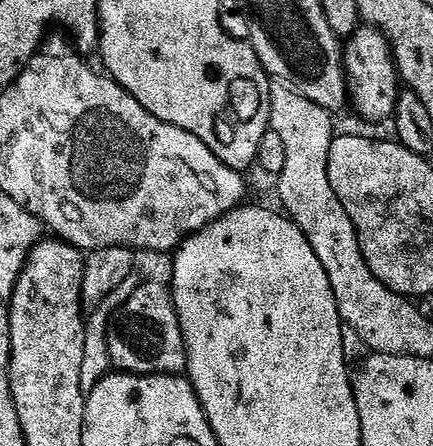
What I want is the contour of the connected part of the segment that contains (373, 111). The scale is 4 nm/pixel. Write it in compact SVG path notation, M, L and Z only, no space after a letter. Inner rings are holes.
M372 26L358 27L344 45L343 67L347 77L347 92L358 114L365 120L388 121L397 109L399 77L397 61L393 59L387 37Z

